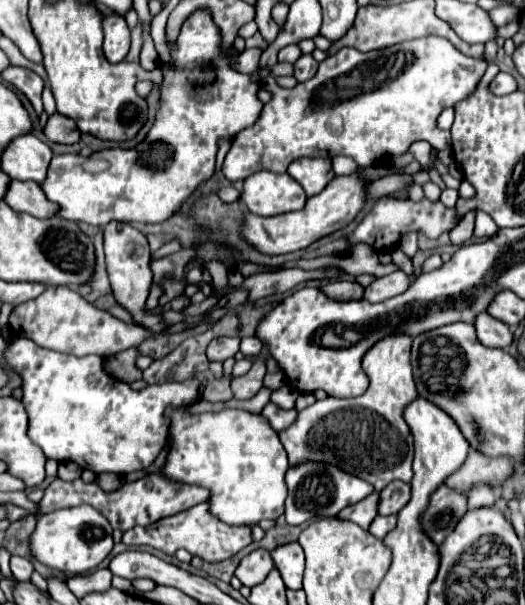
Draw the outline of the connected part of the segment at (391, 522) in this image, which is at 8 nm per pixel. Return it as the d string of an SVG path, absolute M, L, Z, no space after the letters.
M378 515L370 525L370 533L384 539L386 533L394 527L396 527L396 515Z

